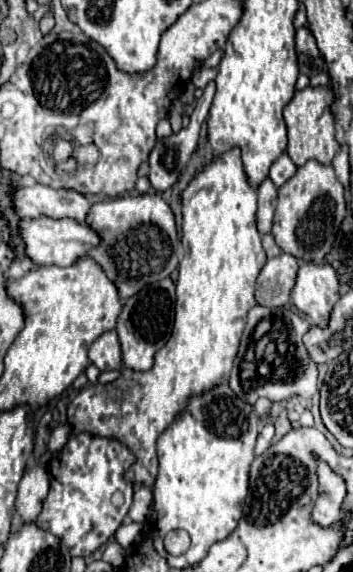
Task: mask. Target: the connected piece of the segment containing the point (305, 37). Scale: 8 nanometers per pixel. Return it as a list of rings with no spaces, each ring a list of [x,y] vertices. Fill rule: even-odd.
[[[297,28],[295,32],[295,50],[297,54],[307,54],[307,56],[313,56],[317,58],[319,56],[319,50],[315,46],[315,38],[311,36],[311,32],[307,28]]]

